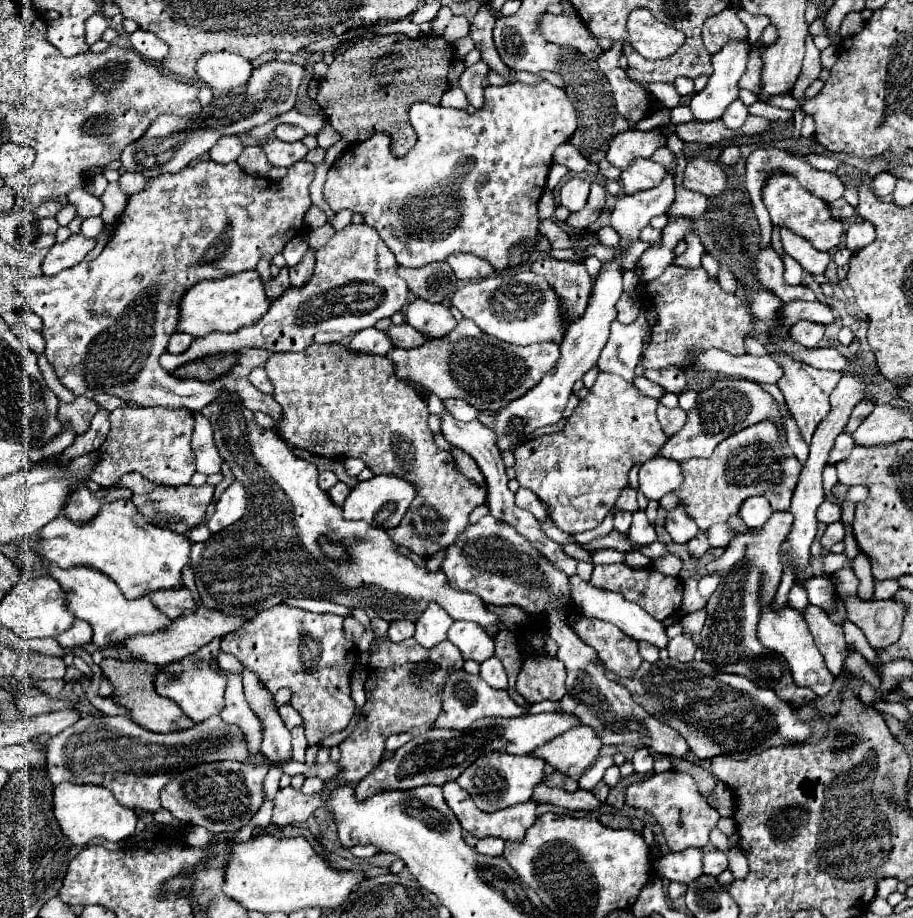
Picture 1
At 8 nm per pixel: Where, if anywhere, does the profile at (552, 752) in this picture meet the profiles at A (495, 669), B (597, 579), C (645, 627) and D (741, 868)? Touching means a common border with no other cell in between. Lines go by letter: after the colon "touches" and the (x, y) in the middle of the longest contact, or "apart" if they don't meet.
A: apart
B: apart
C: apart
D: apart

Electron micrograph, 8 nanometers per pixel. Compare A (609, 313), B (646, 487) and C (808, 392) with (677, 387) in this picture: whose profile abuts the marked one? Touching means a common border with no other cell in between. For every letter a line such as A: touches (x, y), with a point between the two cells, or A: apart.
A: apart
B: apart
C: apart

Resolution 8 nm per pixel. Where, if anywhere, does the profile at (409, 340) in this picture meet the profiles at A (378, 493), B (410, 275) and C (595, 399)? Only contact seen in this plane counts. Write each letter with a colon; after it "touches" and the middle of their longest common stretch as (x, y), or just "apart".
A: apart
B: apart
C: apart

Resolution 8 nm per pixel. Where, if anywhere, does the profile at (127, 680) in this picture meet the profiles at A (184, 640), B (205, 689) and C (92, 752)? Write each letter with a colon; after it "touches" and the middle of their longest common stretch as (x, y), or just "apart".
A: touches (145, 662)
B: touches (173, 701)
C: touches (157, 731)

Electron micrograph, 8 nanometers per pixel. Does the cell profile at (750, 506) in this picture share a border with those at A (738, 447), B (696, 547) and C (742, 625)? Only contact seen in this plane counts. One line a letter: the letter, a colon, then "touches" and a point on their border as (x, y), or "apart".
A: touches (757, 495)
B: apart
C: touches (766, 522)

